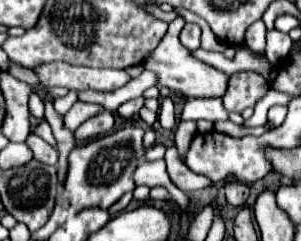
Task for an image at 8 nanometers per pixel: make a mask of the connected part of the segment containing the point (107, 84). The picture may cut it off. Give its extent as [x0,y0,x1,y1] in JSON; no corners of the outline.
[34,62,130,90]

